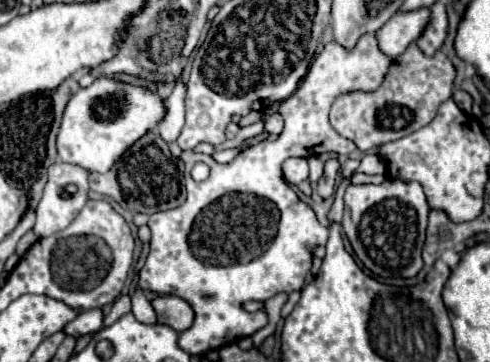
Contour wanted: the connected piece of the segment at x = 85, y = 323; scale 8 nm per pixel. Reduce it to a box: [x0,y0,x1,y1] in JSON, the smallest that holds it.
[63,309,103,337]

